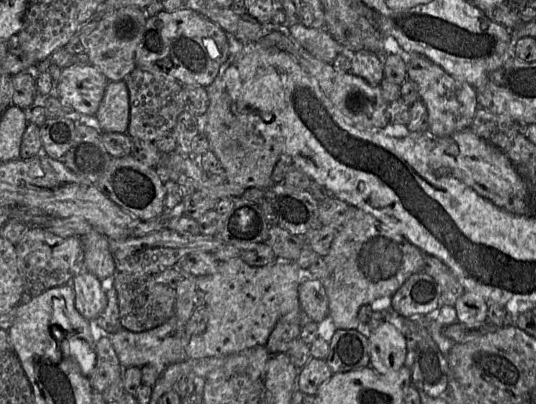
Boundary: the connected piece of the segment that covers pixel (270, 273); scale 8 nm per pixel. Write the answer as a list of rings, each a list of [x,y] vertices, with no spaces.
[[[241,257],[220,260],[213,274],[196,277],[197,289],[204,292],[208,321],[204,332],[192,337],[185,347],[188,358],[200,359],[212,356],[227,356],[257,345],[266,345],[269,335],[277,321],[287,313],[301,311],[299,285],[305,279],[316,279],[309,269],[301,269],[293,261],[276,261],[262,267],[248,265]]]

